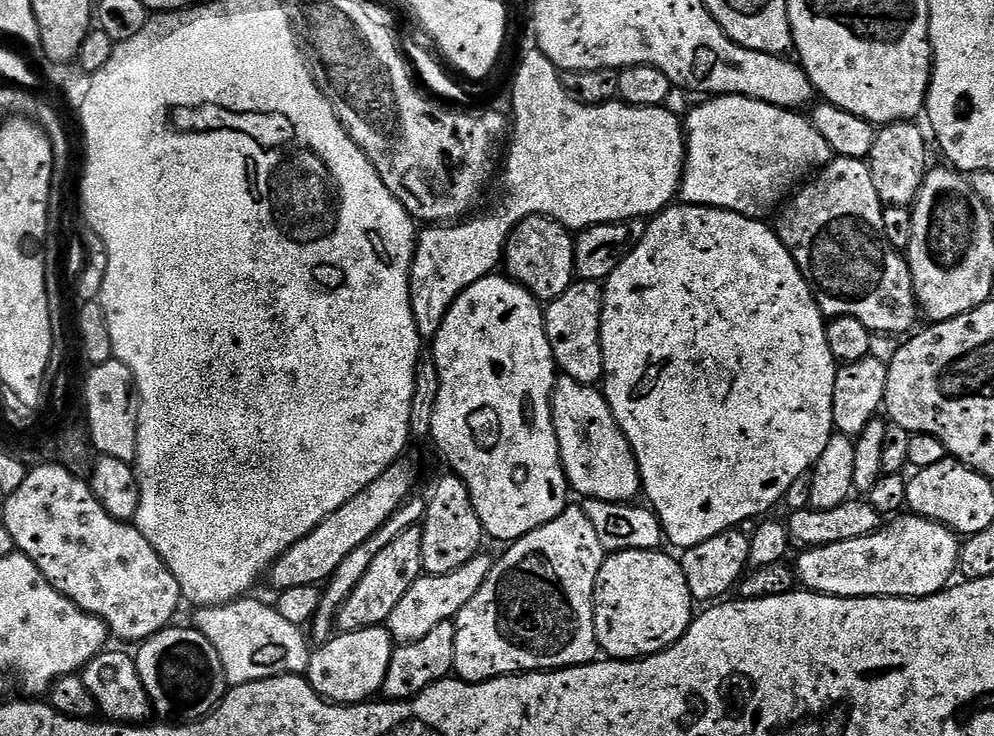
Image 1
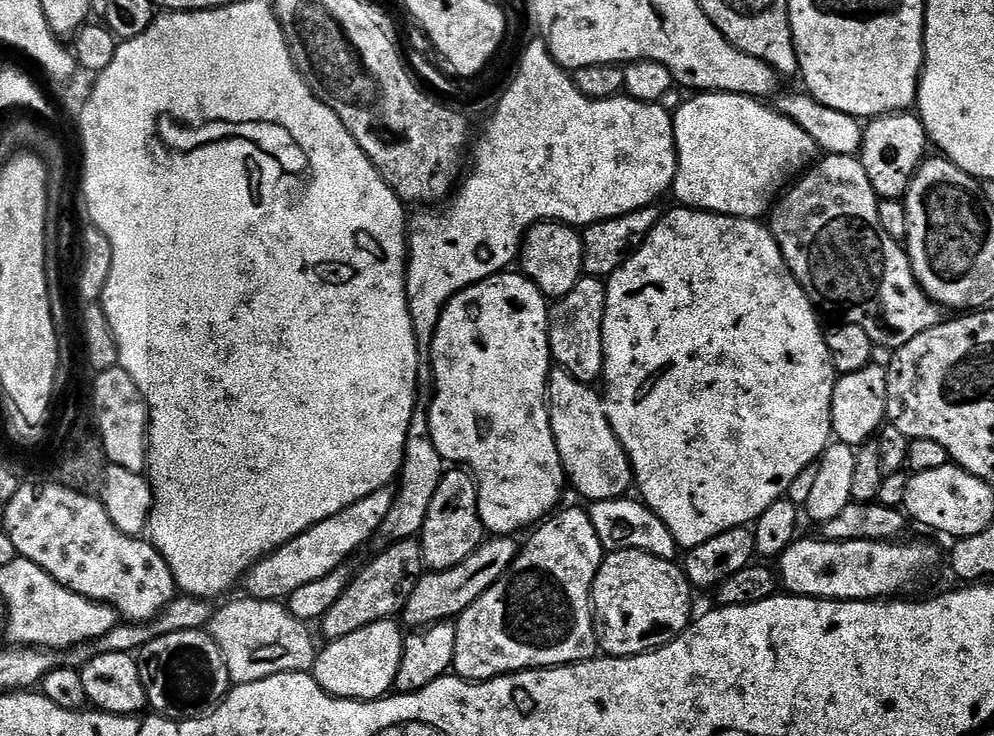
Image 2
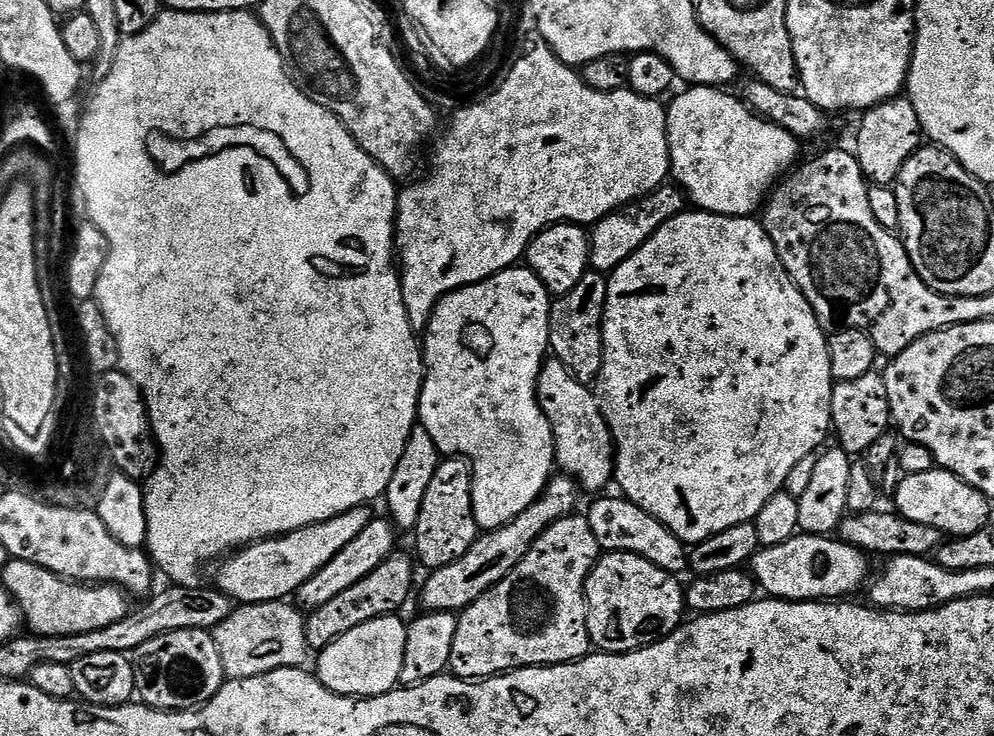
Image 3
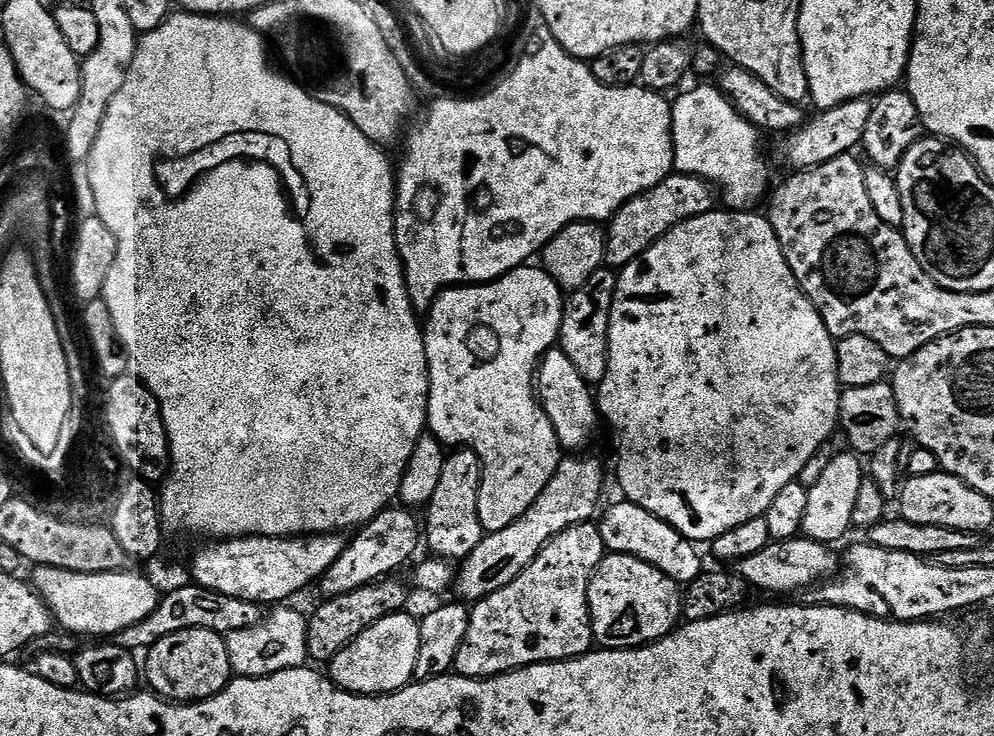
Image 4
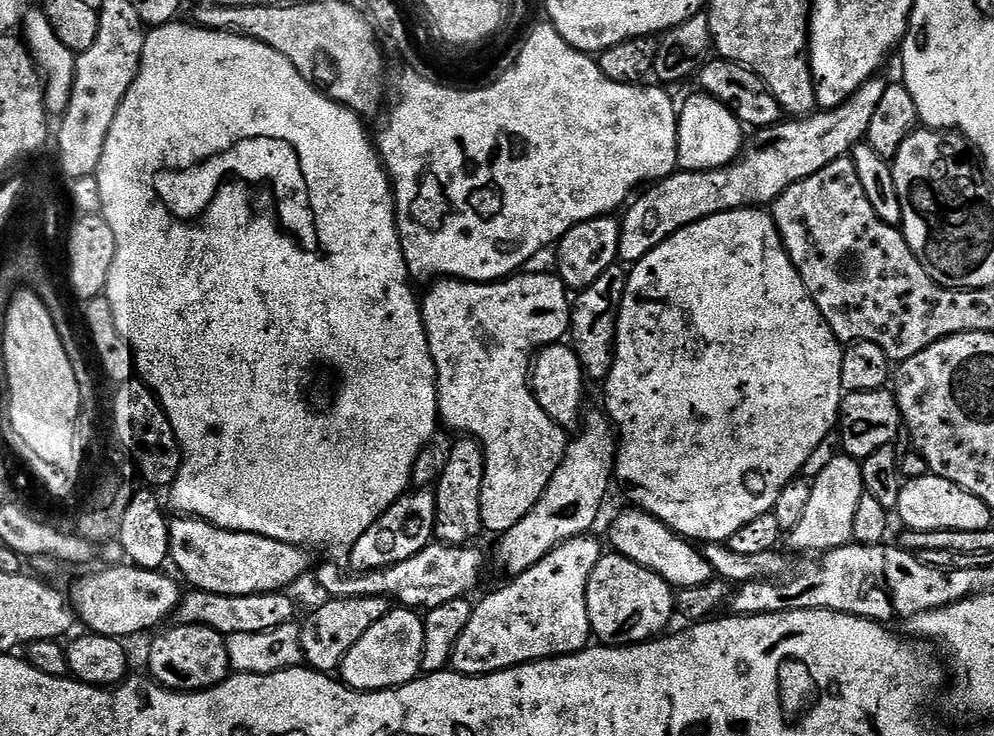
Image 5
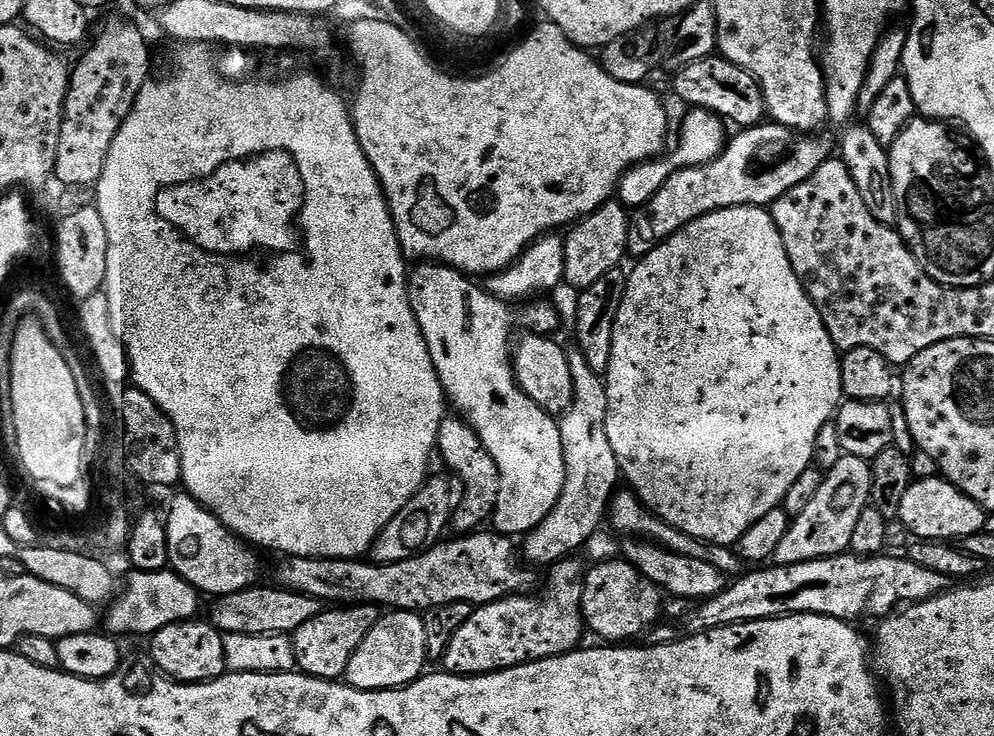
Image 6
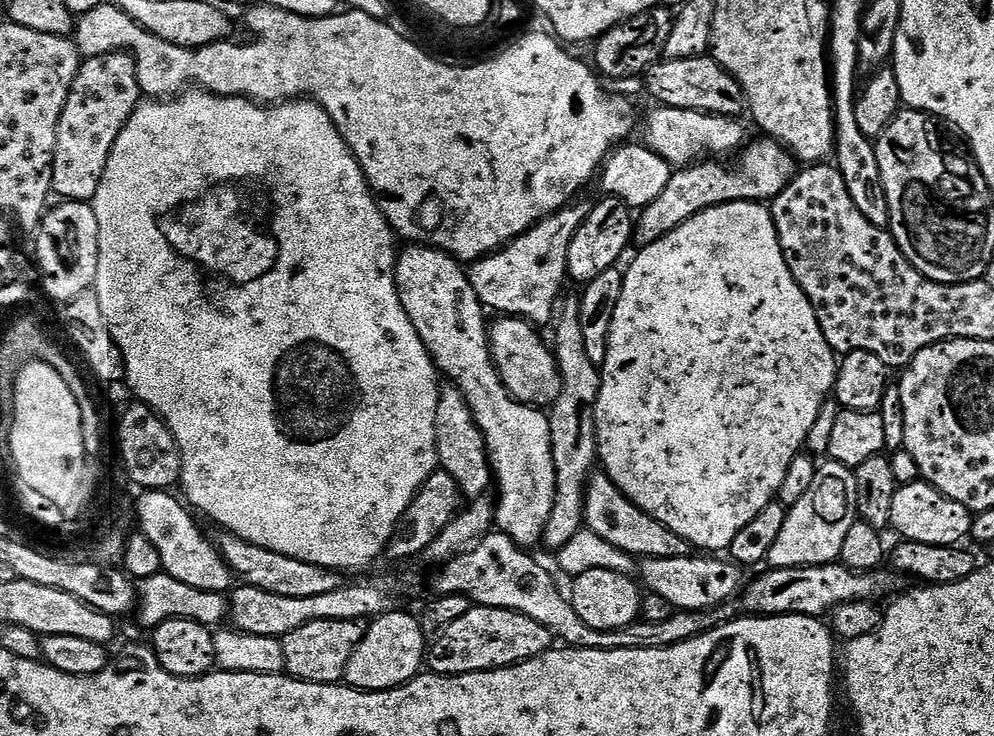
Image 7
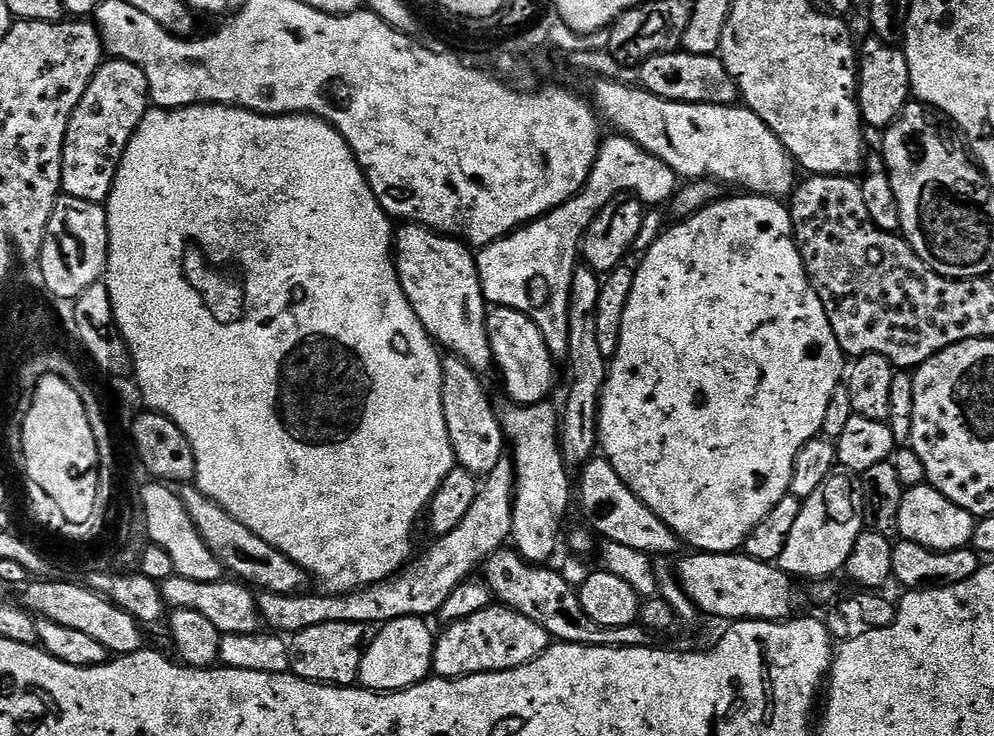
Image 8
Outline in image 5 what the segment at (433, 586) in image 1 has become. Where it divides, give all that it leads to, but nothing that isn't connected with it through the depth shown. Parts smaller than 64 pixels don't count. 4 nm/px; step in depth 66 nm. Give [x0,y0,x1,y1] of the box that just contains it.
[496,417,614,577]

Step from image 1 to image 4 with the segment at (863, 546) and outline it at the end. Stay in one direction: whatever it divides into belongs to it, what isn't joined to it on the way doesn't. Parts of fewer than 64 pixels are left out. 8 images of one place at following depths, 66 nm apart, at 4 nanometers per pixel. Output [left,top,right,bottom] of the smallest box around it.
[738,538,842,592]

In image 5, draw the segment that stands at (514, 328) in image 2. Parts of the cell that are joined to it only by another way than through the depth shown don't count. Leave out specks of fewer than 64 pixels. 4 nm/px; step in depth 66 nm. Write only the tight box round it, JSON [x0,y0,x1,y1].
[422,272,572,533]

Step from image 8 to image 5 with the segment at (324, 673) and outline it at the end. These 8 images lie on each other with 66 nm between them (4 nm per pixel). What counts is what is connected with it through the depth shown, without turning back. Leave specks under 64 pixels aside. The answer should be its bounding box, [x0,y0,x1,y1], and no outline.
[299,596,390,674]

